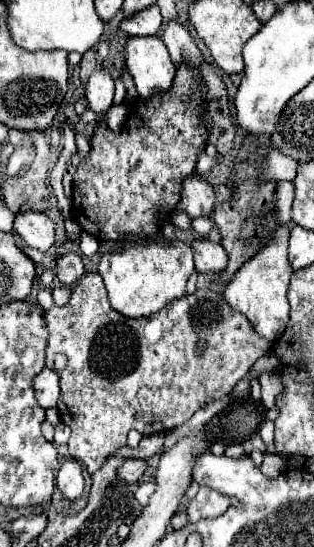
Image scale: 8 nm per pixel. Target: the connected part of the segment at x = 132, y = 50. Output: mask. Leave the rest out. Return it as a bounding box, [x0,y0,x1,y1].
[125,35,175,97]

